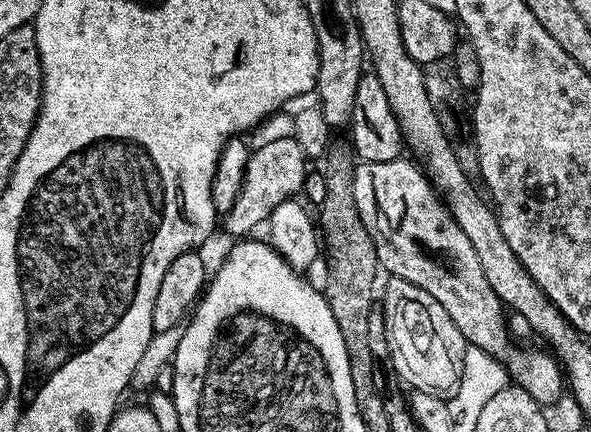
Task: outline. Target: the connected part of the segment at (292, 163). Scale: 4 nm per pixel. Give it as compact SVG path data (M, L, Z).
M291 134L279 136L276 140L267 140L259 149L252 151L247 158L247 169L243 175L243 185L239 196L233 202L221 220L224 228L234 238L243 238L259 223L270 221L271 211L281 202L298 197L303 183L307 180L307 163L309 157Z

